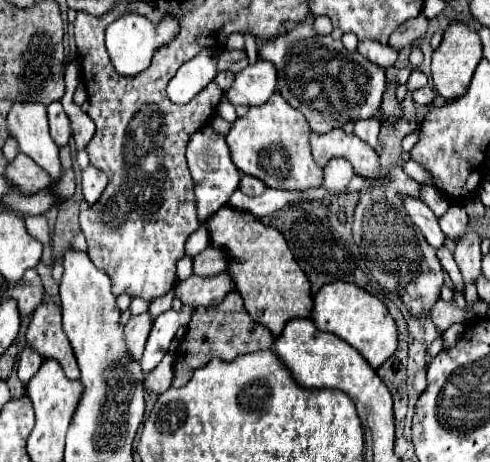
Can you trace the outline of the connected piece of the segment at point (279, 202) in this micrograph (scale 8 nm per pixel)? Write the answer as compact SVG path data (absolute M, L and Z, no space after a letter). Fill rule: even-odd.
M236 189L232 193L232 197L228 199L230 207L236 207L236 211L244 211L244 213L252 213L254 217L264 217L270 215L274 211L280 211L288 205L292 205L294 201L300 199L300 191L282 191L282 189L274 189L274 195L262 195L262 197L248 197L244 195L240 189Z

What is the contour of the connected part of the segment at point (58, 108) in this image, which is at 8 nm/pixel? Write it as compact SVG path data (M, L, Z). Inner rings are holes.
M60 101L48 105L48 119L50 119L50 135L52 135L54 143L58 147L68 145L70 135L72 135L72 129L70 129L70 119L64 113Z

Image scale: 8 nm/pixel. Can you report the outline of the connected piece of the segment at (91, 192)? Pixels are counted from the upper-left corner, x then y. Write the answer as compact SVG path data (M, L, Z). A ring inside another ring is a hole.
M88 167L82 173L82 193L84 199L88 201L88 205L94 205L98 201L98 197L102 195L102 191L108 185L108 177L104 171L98 171L96 167Z

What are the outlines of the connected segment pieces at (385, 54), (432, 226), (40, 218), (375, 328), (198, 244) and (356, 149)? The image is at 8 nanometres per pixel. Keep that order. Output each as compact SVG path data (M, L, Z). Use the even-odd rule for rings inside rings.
M362 41L358 45L358 51L370 59L372 63L380 65L382 69L386 67L394 67L396 59L398 59L398 49L390 47L390 45L382 45L382 43L374 43L374 41Z
M404 197L404 205L408 215L412 217L412 221L418 225L418 229L424 233L426 241L432 247L444 247L446 235L442 235L440 225L436 215L428 209L428 205L424 205L420 199L412 199L412 197Z
M24 215L24 221L26 221L28 233L30 233L32 237L36 237L38 241L42 241L42 263L52 265L51 232L46 217L44 217L44 215L36 215L36 217L34 217L34 215Z
M336 281L336 283L324 285L314 297L312 321L316 323L318 331L338 335L340 339L350 343L354 349L358 349L358 353L374 369L378 369L386 359L390 359L398 345L398 327L390 317L386 305L378 297L368 293L364 287L358 287L354 283Z
M200 227L194 235L190 235L190 239L186 243L186 253L196 257L204 247L208 247L208 239L204 239L204 229Z
M332 129L324 135L310 133L310 147L320 167L324 167L334 157L346 157L354 165L356 175L360 177L380 175L380 163L376 151L364 141L360 141L354 133L346 135L342 129Z

